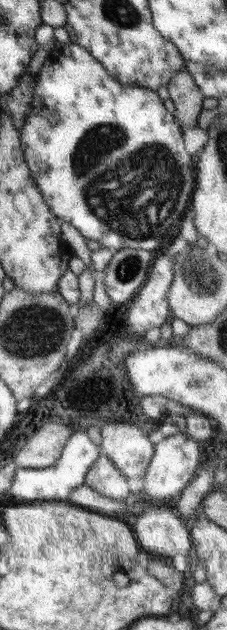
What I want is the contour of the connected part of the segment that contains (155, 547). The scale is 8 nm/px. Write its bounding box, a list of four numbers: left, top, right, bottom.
[131,510,193,559]

